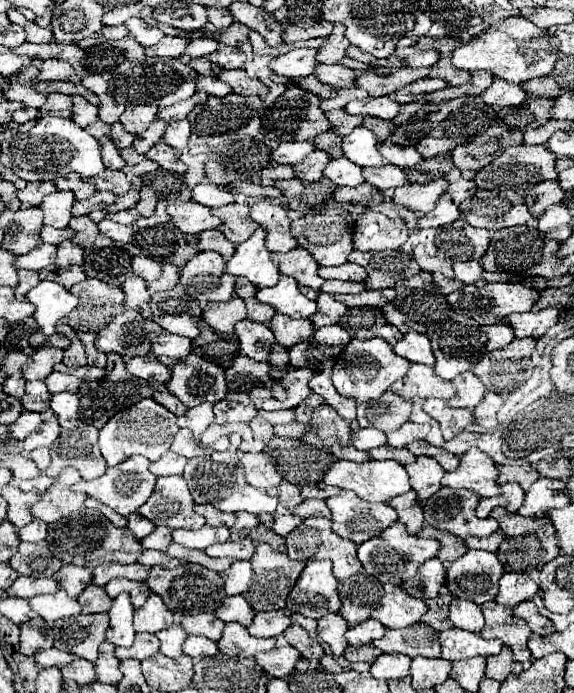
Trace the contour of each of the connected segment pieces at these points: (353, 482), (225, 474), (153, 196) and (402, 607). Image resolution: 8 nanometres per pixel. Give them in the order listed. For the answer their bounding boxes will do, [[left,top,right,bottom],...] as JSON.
[[324,461,410,501],[184,433,246,503],[136,169,186,217],[372,587,428,629]]

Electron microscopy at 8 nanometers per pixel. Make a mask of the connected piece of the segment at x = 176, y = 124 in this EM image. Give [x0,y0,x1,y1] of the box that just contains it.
[162,119,192,149]

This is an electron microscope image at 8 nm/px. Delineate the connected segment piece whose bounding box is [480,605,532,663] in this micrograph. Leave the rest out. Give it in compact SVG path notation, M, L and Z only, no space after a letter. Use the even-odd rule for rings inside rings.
M504 605L484 607L486 627L482 629L484 639L500 639L504 645L508 645L514 651L514 659L520 663L526 663L532 659L532 653L528 649L530 639L530 625L526 621L512 615L512 609L506 609Z

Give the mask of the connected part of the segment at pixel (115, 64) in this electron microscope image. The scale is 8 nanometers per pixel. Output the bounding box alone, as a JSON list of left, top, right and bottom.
[88,37,196,107]

